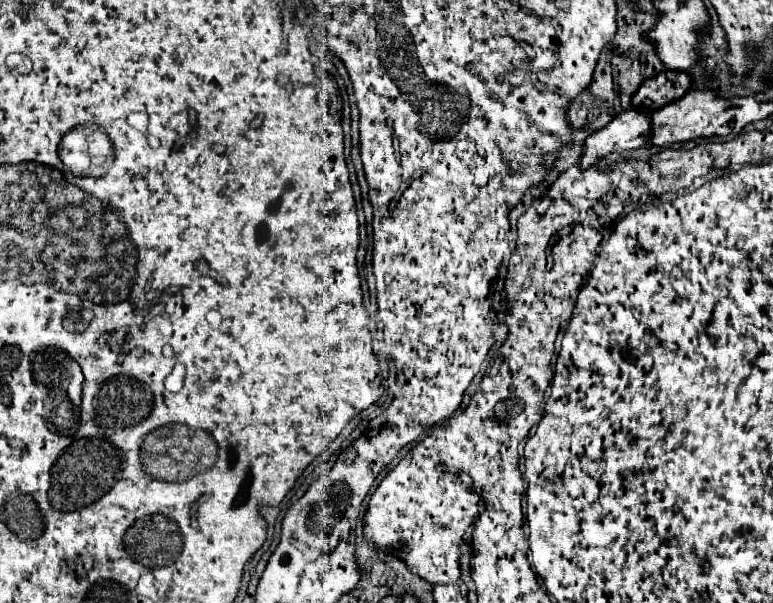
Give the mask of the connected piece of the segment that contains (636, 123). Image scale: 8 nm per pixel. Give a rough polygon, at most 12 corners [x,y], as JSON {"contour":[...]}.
{"contour":[[616,114],[584,140],[578,168],[610,152],[640,148],[648,138],[648,114]]}

